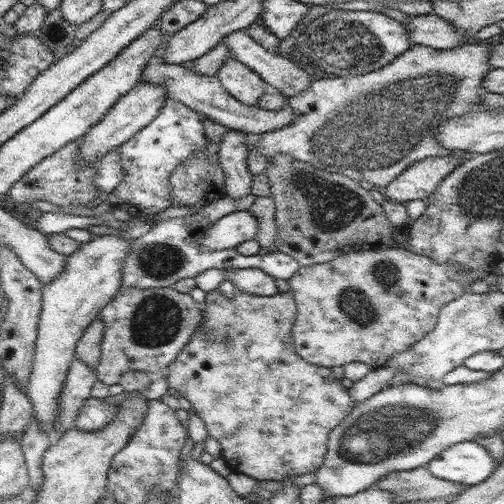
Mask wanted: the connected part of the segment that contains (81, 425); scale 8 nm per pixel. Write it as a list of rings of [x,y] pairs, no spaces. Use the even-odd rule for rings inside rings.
[[[91,396],[80,406],[78,416],[74,418],[74,427],[88,432],[102,430],[114,420],[120,406],[122,403],[110,403],[104,399],[96,399]]]

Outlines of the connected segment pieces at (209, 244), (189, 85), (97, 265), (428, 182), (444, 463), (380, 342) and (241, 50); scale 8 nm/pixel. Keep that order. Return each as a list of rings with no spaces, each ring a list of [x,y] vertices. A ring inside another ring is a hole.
[[[249,210],[234,211],[213,222],[197,244],[206,251],[236,249],[241,243],[254,240],[256,234],[256,216]]]
[[[162,47],[154,50],[154,54],[150,56],[150,60],[144,66],[141,80],[154,83],[156,85],[164,85],[167,97],[174,98],[191,110],[198,114],[203,113],[210,119],[214,119],[222,127],[228,130],[240,131],[244,134],[263,134],[264,132],[271,132],[278,128],[283,128],[291,124],[293,119],[293,109],[290,104],[283,107],[281,110],[265,110],[256,105],[249,106],[241,104],[240,101],[235,100],[230,93],[221,85],[217,76],[198,74],[194,70],[189,70],[182,64],[164,62],[162,58]]]
[[[100,236],[82,243],[81,248],[74,254],[67,256],[63,270],[52,280],[44,283],[42,289],[42,306],[37,326],[37,339],[35,342],[34,356],[32,360],[32,372],[30,372],[29,384],[26,396],[30,398],[34,417],[38,425],[48,434],[55,432],[54,423],[60,409],[60,394],[66,381],[66,376],[72,360],[76,354],[76,343],[82,337],[84,331],[92,324],[122,286],[122,264],[124,258],[131,252],[131,241],[120,236]]]
[[[431,156],[412,164],[391,184],[382,189],[386,200],[410,201],[428,198],[438,188],[448,174],[466,161],[458,161],[453,156]]]
[[[466,441],[448,446],[448,449],[438,453],[427,464],[429,471],[437,477],[464,483],[465,485],[477,485],[478,483],[488,479],[492,475],[492,471],[496,469],[498,461],[501,459],[492,458],[492,454],[476,441]]]
[[[403,248],[353,251],[330,262],[301,266],[290,279],[297,306],[297,317],[292,327],[293,345],[305,361],[321,367],[330,369],[361,362],[372,369],[382,368],[392,355],[410,349],[432,331],[444,304],[464,295],[468,284],[488,274],[486,269],[460,270],[457,263],[438,264],[428,256],[416,255]]]
[[[245,29],[224,36],[221,42],[228,45],[230,54],[236,60],[256,71],[267,82],[269,89],[278,90],[285,97],[297,96],[311,83],[310,75],[290,61],[289,56],[266,50]]]

